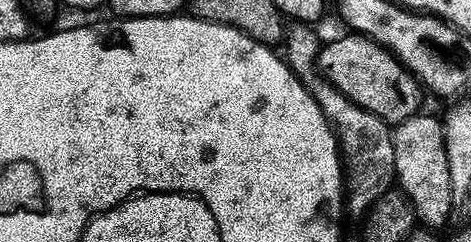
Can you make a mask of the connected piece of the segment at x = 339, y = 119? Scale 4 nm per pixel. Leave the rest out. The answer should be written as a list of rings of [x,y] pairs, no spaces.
[[[300,23],[294,24],[283,38],[284,60],[290,69],[301,78],[309,94],[319,105],[319,111],[329,120],[329,125],[337,137],[337,148],[341,151],[345,177],[345,196],[348,204],[368,207],[379,199],[388,189],[394,188],[397,172],[395,171],[395,147],[393,129],[388,121],[379,119],[371,111],[359,107],[343,91],[321,76],[317,68],[317,52],[322,42],[317,41],[316,28]]]

